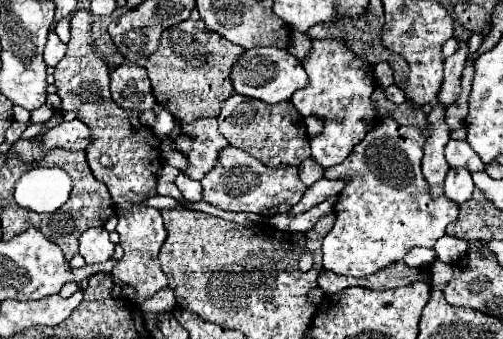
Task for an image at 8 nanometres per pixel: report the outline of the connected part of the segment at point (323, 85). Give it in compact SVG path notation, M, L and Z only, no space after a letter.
M333 39L313 41L309 57L301 63L309 75L309 85L301 91L295 91L291 101L303 117L319 115L327 121L323 133L311 139L311 157L315 157L315 161L319 161L323 167L339 165L377 123L371 105L371 93L377 87L373 67L367 65L365 59L355 57L353 51L347 51L343 41Z

